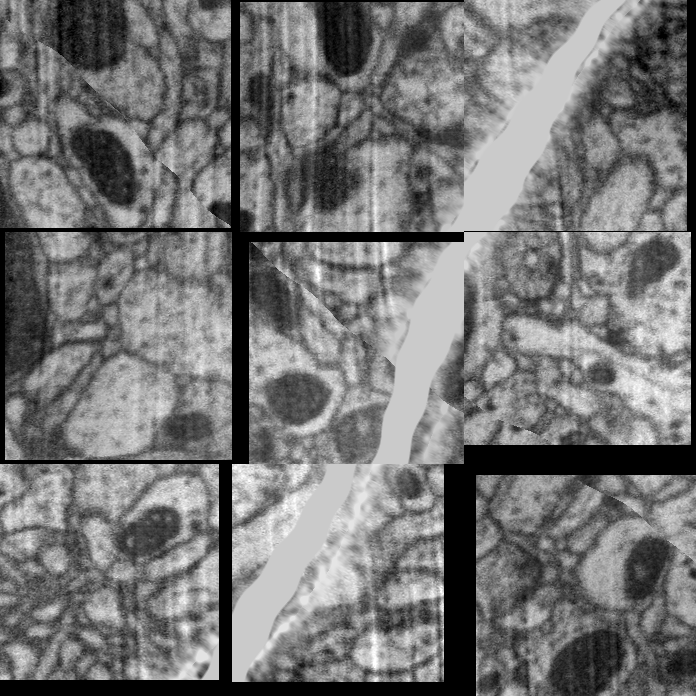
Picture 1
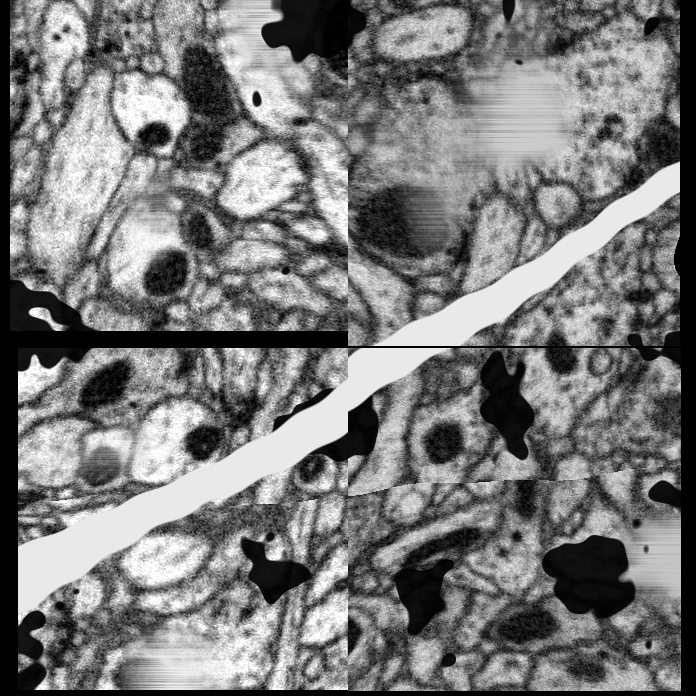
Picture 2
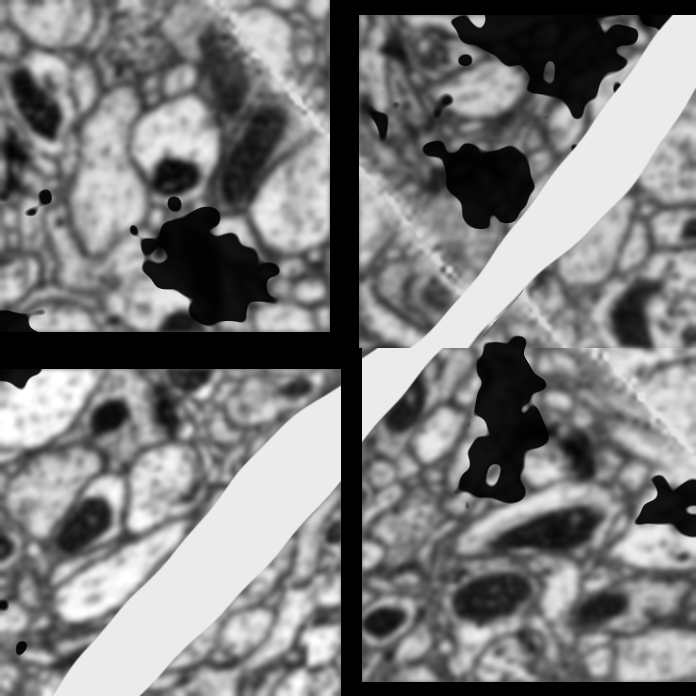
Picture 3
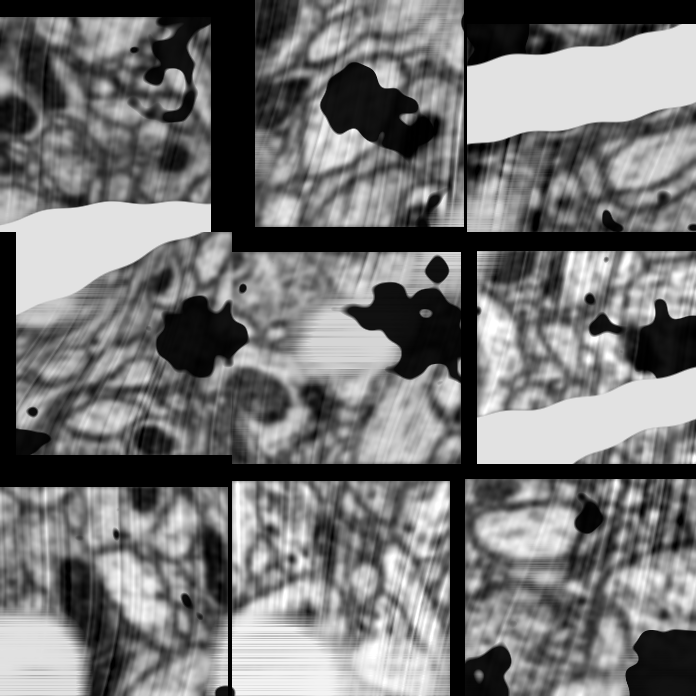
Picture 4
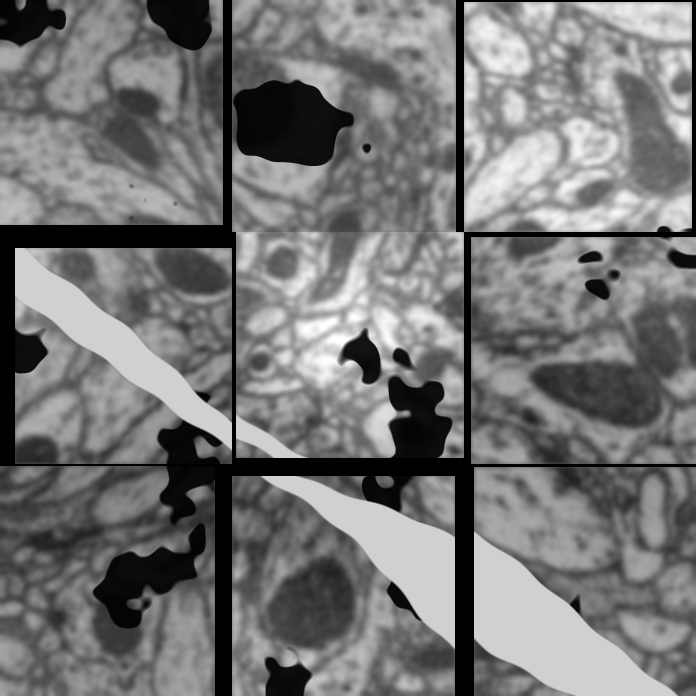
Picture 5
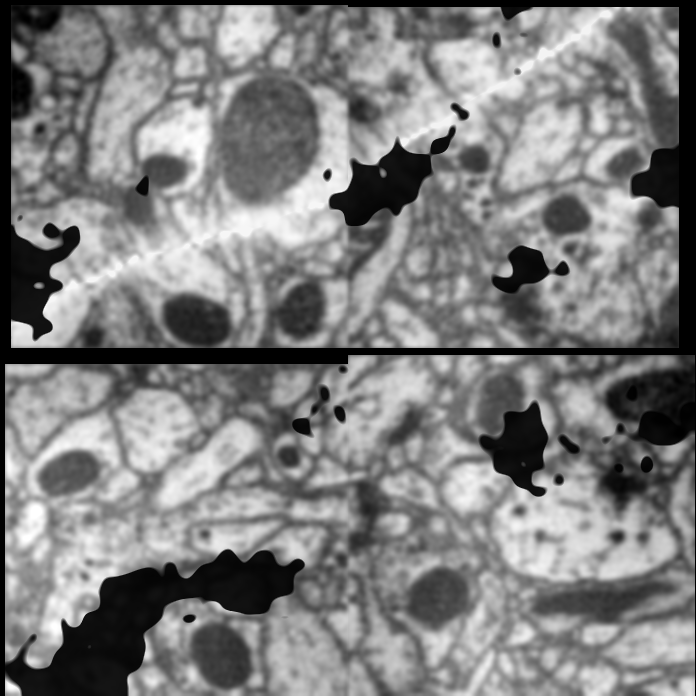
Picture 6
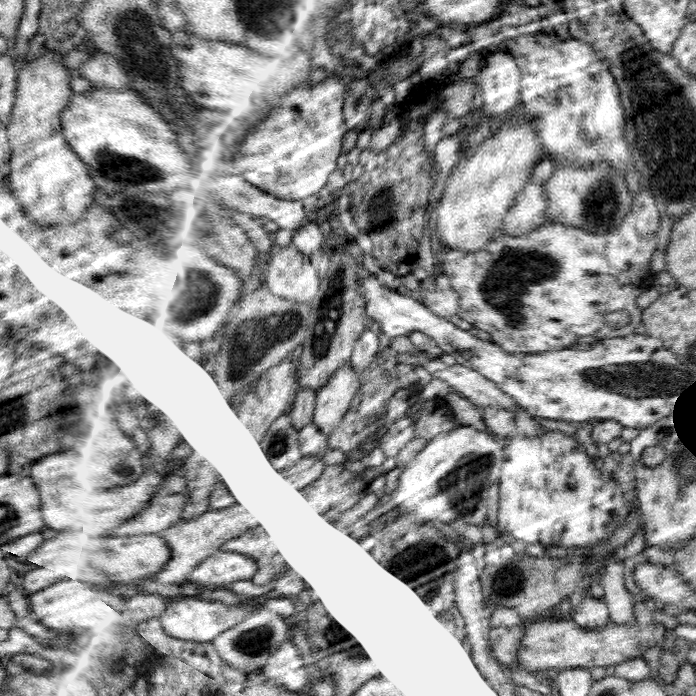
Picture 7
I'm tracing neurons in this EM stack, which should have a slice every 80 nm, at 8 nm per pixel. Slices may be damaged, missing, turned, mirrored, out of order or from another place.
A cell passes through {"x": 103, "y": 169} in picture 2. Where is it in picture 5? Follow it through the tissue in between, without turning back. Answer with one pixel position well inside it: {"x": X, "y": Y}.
{"x": 110, "y": 24}

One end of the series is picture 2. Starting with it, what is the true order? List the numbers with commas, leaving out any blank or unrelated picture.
2, 4, 3, 7, 1, 5, 6

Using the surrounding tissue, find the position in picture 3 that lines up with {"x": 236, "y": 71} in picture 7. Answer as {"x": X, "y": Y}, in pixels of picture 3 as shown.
{"x": 269, "y": 29}

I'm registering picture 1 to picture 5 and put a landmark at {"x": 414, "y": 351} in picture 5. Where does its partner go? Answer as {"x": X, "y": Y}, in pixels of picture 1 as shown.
{"x": 590, "y": 397}

